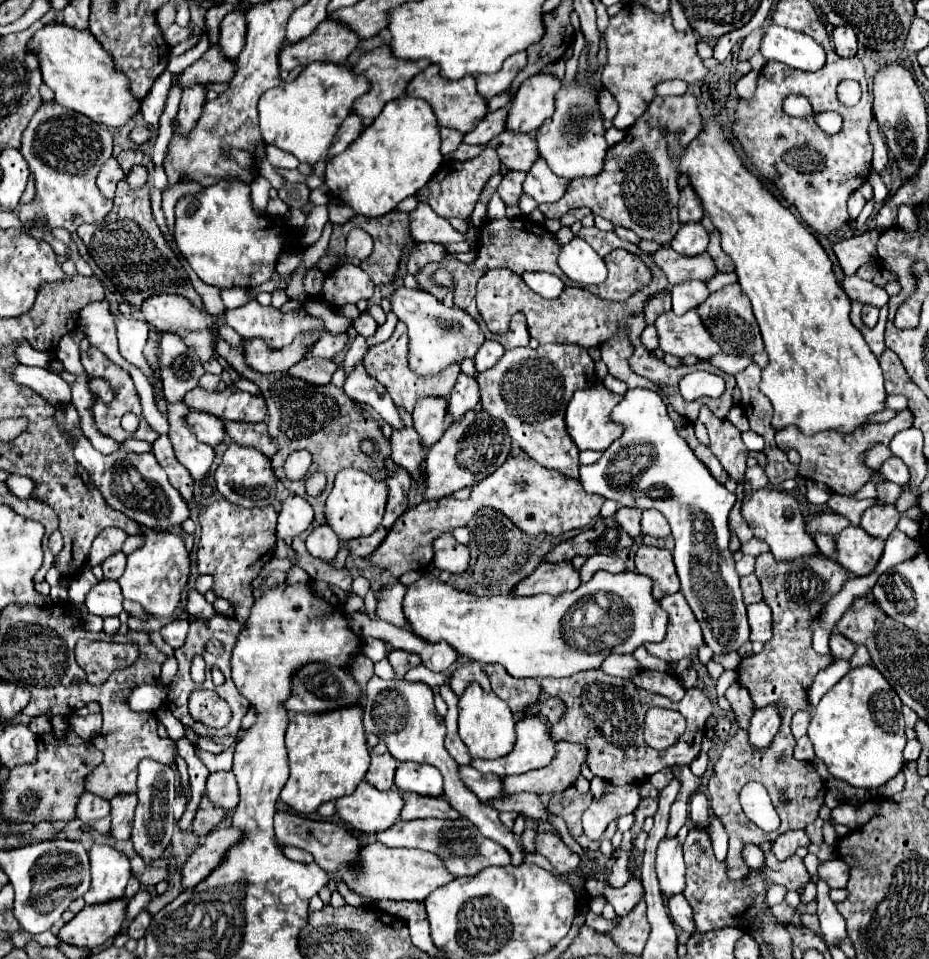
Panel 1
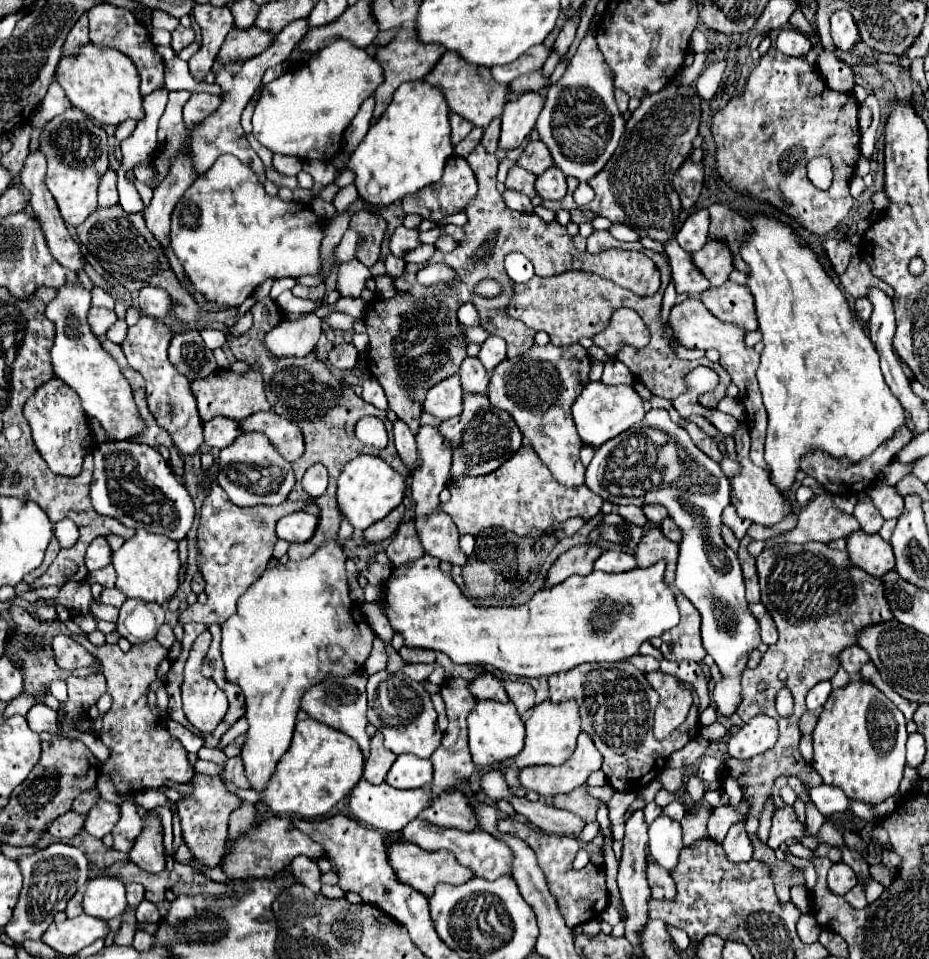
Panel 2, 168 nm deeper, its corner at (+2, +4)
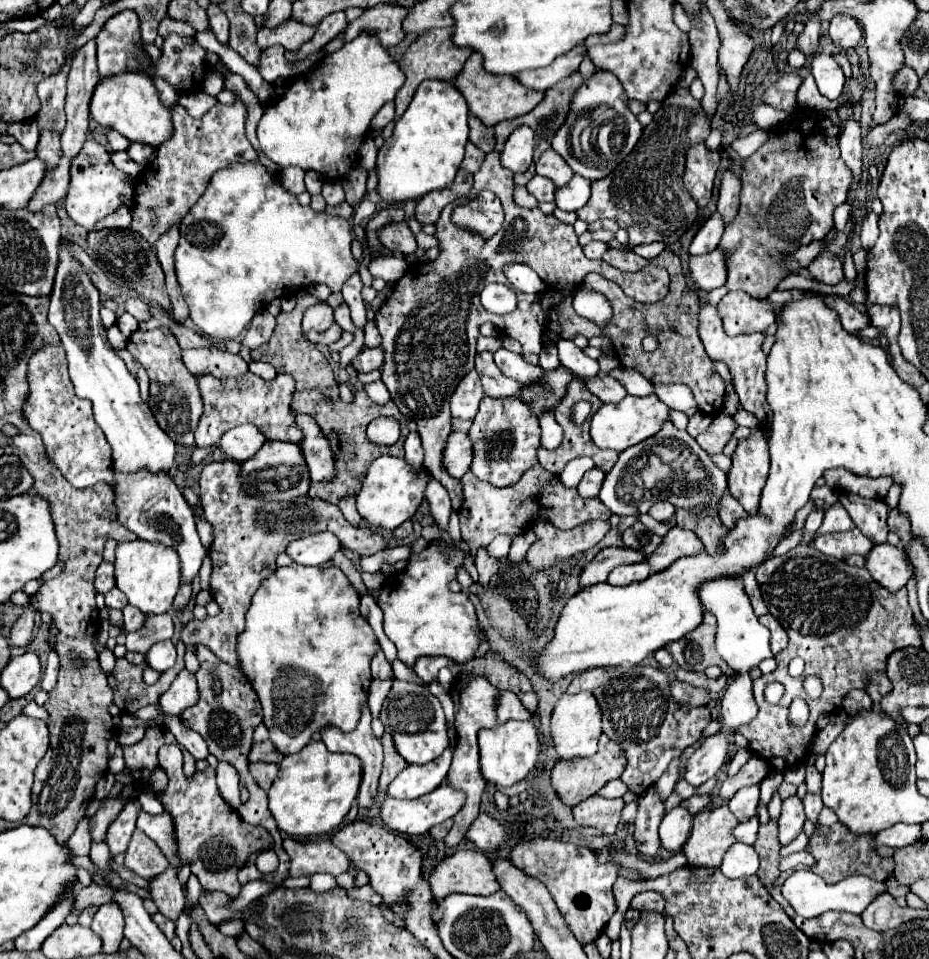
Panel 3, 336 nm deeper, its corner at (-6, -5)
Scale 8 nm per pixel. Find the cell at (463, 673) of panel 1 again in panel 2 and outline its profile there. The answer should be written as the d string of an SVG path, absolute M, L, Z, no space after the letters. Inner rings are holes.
M485 670L481 676L471 680L469 690L479 700L481 698L491 698L491 700L497 700L497 702L507 702L507 694L505 694L503 684L489 670Z

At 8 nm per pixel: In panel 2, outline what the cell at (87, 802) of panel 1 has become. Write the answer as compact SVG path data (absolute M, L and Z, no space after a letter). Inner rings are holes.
M99 798L91 806L91 810L85 818L85 830L95 838L103 838L105 834L109 834L113 830L117 820L119 820L119 806Z

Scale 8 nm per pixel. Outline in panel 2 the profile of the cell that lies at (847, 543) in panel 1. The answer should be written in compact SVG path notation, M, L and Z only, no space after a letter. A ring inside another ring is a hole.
M863 530L853 532L847 538L847 552L853 566L859 566L875 578L881 578L885 572L895 568L891 544L885 542L879 534L865 534Z

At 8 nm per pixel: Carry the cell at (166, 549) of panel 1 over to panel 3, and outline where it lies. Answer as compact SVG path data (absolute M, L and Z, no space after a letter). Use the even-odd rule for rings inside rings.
M129 541L117 545L115 559L115 581L117 587L127 595L129 605L141 609L143 613L167 613L171 611L173 599L181 585L179 557L173 547L151 541Z

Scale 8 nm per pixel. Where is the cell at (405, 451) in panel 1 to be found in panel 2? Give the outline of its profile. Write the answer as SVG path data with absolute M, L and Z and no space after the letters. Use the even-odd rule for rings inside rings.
M419 426L419 432L415 434L417 442L417 456L419 456L419 466L413 470L413 500L415 500L415 518L417 518L417 532L421 538L421 544L429 556L435 556L439 560L447 560L451 564L463 566L467 556L459 548L459 532L455 524L451 522L449 514L439 512L439 492L447 486L449 482L449 468L451 468L451 448L449 442L443 440L433 426Z

